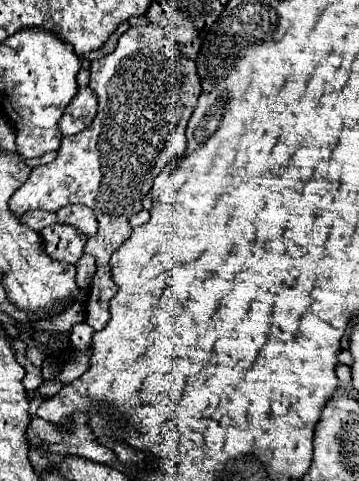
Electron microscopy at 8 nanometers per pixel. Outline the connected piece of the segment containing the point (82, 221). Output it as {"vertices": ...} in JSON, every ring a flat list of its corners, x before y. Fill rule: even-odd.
{"vertices":[[80,204,64,206,56,212,56,218,58,218,58,224,74,226,76,230,80,230,86,236,94,236,96,230,98,230,96,216,88,206,80,206]]}

